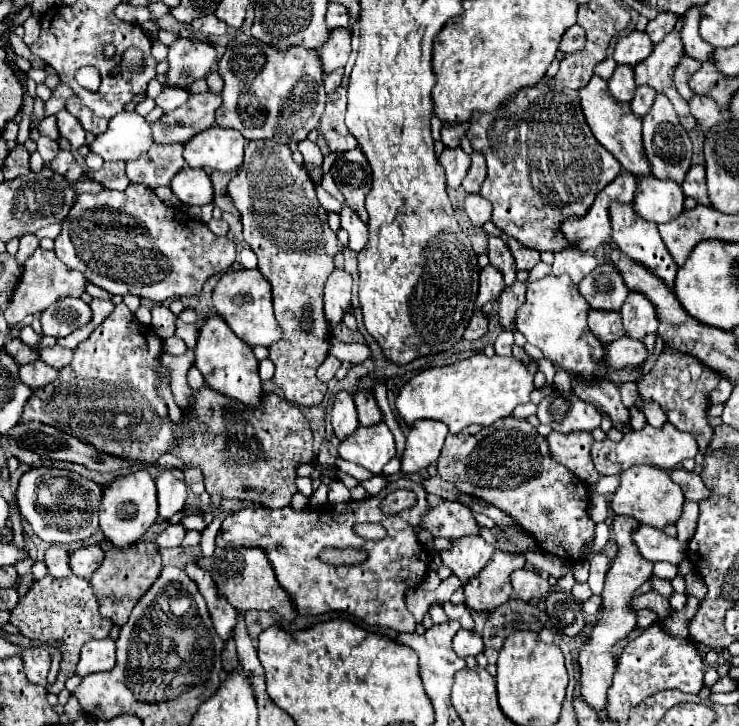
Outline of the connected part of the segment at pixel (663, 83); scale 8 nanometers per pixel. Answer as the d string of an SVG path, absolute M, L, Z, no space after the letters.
M673 30L669 36L665 36L665 40L661 40L653 48L653 54L649 56L649 60L643 60L641 64L635 66L635 82L637 86L647 84L655 88L657 92L665 94L673 102L673 108L679 116L681 126L687 130L693 130L697 128L697 122L693 122L687 102L679 96L679 92L673 86L673 72L681 60L681 52L683 52L681 36L677 30Z

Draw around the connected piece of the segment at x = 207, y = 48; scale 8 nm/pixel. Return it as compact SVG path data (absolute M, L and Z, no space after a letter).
M177 38L169 46L167 60L169 60L167 84L177 88L191 88L195 80L207 78L209 72L213 72L217 62L217 52L207 42Z

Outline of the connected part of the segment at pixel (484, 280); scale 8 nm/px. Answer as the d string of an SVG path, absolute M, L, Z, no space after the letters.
M487 266L481 270L481 278L479 278L479 296L477 296L477 306L483 306L491 300L497 300L503 292L505 284L501 280L501 274L493 268Z

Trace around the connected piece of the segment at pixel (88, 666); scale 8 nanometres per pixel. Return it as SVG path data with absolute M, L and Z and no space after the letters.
M111 638L105 640L91 640L81 648L81 658L77 662L77 676L87 676L95 672L103 672L113 668L115 664L115 642Z

